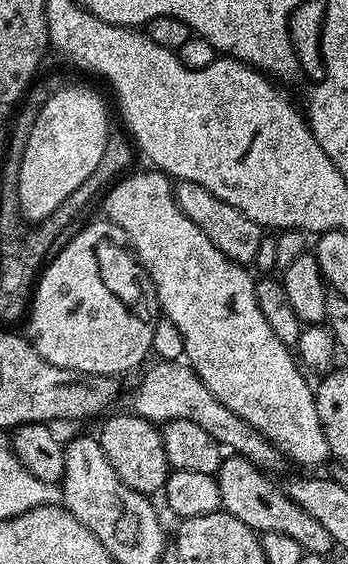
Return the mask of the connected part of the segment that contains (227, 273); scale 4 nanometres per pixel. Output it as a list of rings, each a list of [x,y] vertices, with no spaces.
[[[131,172],[123,176],[105,194],[105,216],[126,232],[129,248],[156,287],[161,316],[172,319],[172,323],[180,327],[180,335],[184,335],[185,360],[190,368],[228,411],[236,411],[240,419],[252,423],[252,427],[263,433],[289,460],[291,457],[298,465],[322,465],[331,460],[328,439],[316,411],[315,390],[306,382],[307,374],[300,368],[295,354],[276,339],[276,331],[264,320],[256,303],[255,278],[250,277],[251,270],[230,261],[214,246],[212,239],[180,211],[174,198],[174,185],[167,174],[149,172]]]

